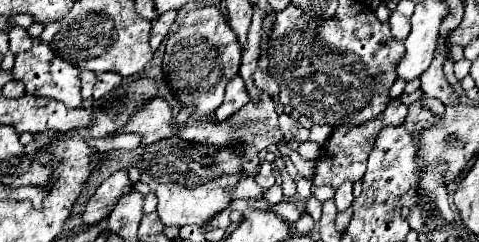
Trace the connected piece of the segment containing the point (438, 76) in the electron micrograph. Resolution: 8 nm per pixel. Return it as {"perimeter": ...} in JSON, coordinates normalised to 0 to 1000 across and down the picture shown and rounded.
{"perimeter":[[[916,149],[904,256],[900,256],[896,289],[887,306],[879,306],[879,355],[883,355],[883,380],[891,380],[891,397],[908,397],[925,430],[950,430],[950,421],[958,421],[958,405],[954,405],[954,388],[946,388],[946,364],[933,347],[933,331],[925,314],[929,231],[933,231],[929,157]]]}

